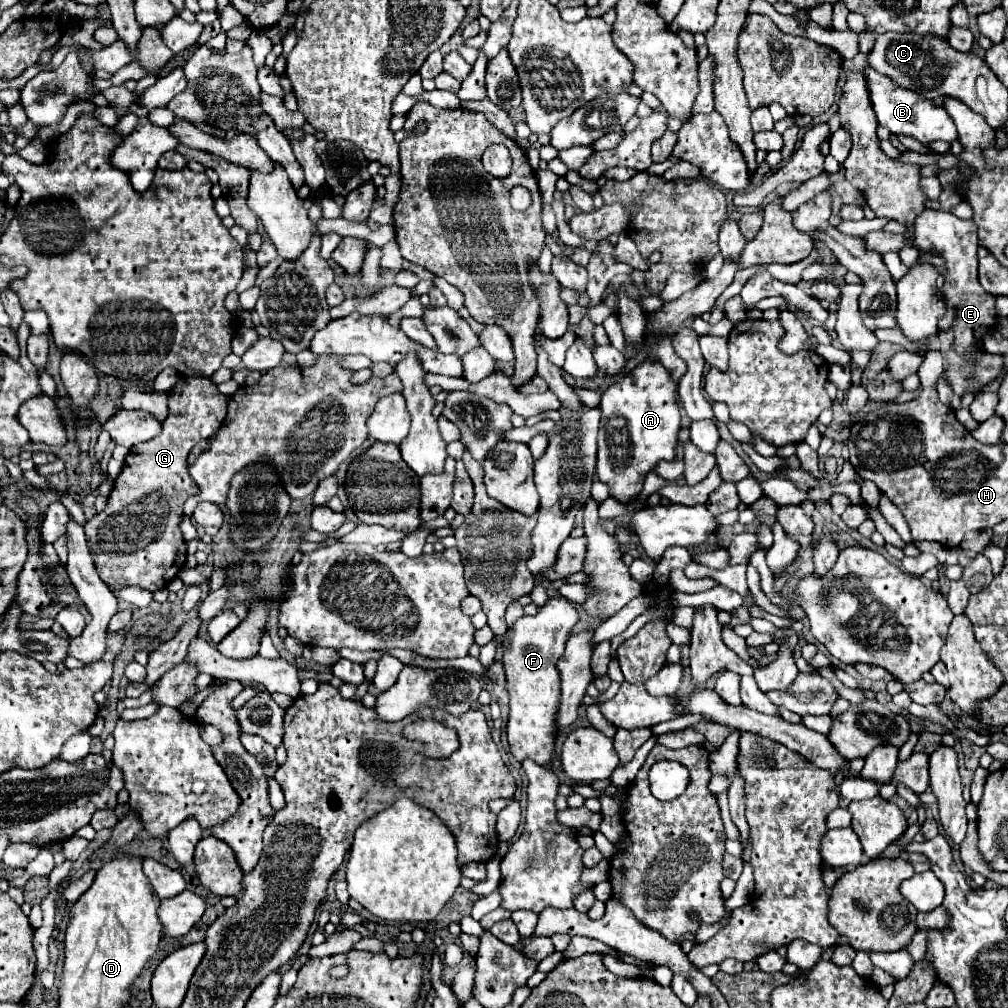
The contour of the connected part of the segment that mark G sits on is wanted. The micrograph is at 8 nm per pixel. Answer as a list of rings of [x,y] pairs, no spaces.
[[[182,377],[172,387],[172,395],[168,399],[168,417],[162,421],[162,431],[154,439],[138,443],[138,447],[128,453],[124,469],[114,483],[114,491],[108,499],[106,509],[94,515],[94,519],[88,521],[84,527],[88,543],[92,545],[94,565],[98,567],[98,575],[104,583],[114,587],[136,585],[154,593],[166,587],[184,567],[186,541],[180,533],[180,521],[184,517],[182,507],[188,497],[200,493],[198,485],[188,473],[188,455],[194,445],[198,445],[202,439],[210,439],[222,427],[222,421],[226,417],[226,403],[228,397],[218,393],[216,385],[208,377]]]

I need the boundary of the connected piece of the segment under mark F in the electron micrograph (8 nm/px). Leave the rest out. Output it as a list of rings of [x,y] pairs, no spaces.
[[[556,593],[554,597],[546,601],[546,605],[538,609],[534,617],[520,617],[512,627],[512,633],[504,637],[510,641],[508,649],[504,651],[504,671],[506,671],[506,681],[508,681],[506,689],[510,693],[510,717],[508,717],[506,733],[508,733],[510,753],[520,763],[524,759],[532,759],[538,765],[548,765],[552,761],[552,755],[556,749],[556,733],[558,733],[556,723],[558,723],[558,709],[560,709],[560,675],[558,675],[556,663],[562,657],[566,639],[570,637],[578,619],[580,615],[578,615],[576,605]]]

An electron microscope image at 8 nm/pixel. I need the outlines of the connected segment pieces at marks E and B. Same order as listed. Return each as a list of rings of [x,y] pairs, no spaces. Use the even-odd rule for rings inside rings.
[[[924,209],[916,221],[914,221],[914,233],[916,233],[916,247],[922,251],[936,249],[946,259],[946,281],[942,287],[944,301],[948,307],[948,319],[940,321],[940,353],[944,357],[944,373],[948,383],[952,385],[954,393],[964,395],[966,391],[980,391],[986,383],[990,383],[994,377],[1002,371],[1002,357],[986,353],[982,349],[982,335],[996,325],[996,311],[994,311],[994,297],[986,291],[982,291],[982,285],[978,283],[978,235],[976,235],[976,223],[974,221],[962,221],[952,213],[936,211],[936,209]],[[966,359],[976,359],[976,365],[968,365]],[[974,377],[974,383],[968,383],[968,379]]]
[[[866,67],[864,71],[866,81],[868,81],[868,91],[870,91],[870,101],[874,107],[874,113],[878,117],[878,123],[882,127],[886,127],[890,133],[894,135],[910,135],[922,143],[934,143],[934,141],[956,141],[958,139],[958,131],[954,121],[950,119],[950,115],[946,113],[944,107],[934,105],[934,101],[926,99],[922,93],[918,95],[918,91],[910,91],[910,89],[902,89],[898,83],[894,83],[892,79],[888,79],[886,75]]]

